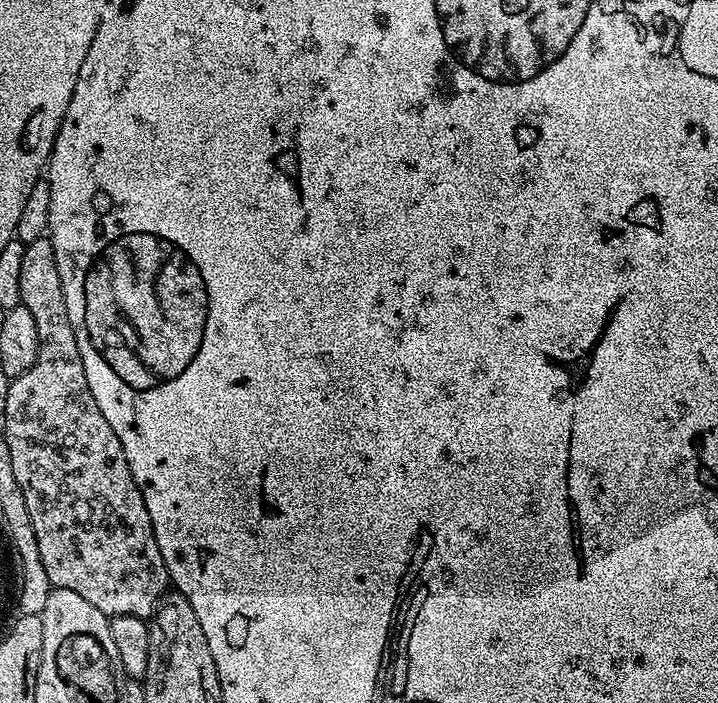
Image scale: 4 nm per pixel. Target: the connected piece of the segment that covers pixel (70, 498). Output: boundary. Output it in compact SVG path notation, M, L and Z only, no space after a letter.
M47 235L24 245L20 303L34 318L37 358L24 373L10 380L6 410L2 413L2 431L6 434L6 446L10 446L14 478L18 478L22 498L26 498L26 510L30 510L46 578L50 578L53 588L82 594L90 606L98 606L106 617L122 614L151 617L169 587L168 571L154 538L146 502L142 502L142 494L130 474L122 442L118 442L118 434L114 434L110 422L102 418L102 410L98 410L98 402L94 402L94 394L90 394L78 338L74 338L74 326L70 326L66 314L62 278L58 278L58 258L54 258L54 246Z

